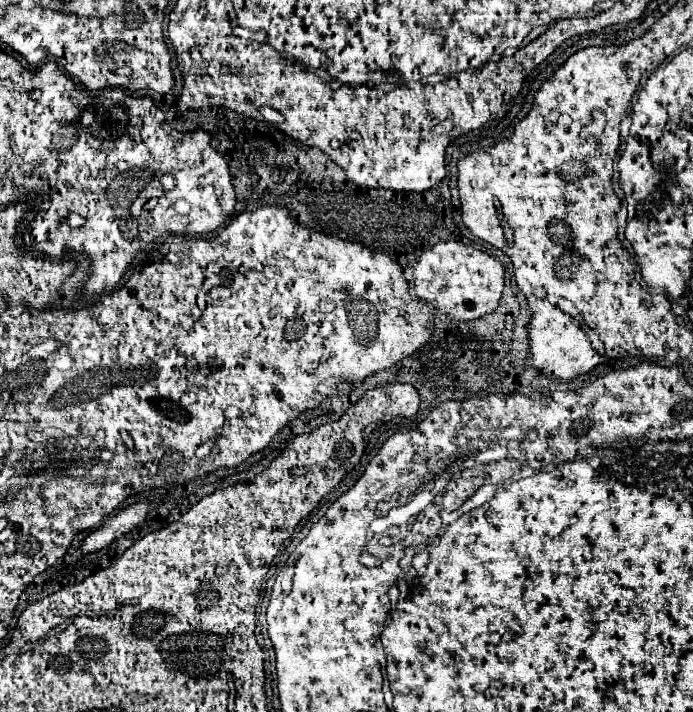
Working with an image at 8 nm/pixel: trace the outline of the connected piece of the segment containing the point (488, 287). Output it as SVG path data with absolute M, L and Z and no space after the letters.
M460 240L440 242L420 256L418 264L414 266L412 284L418 298L438 304L438 308L450 318L476 320L498 308L504 288L504 266L496 256L466 246Z

